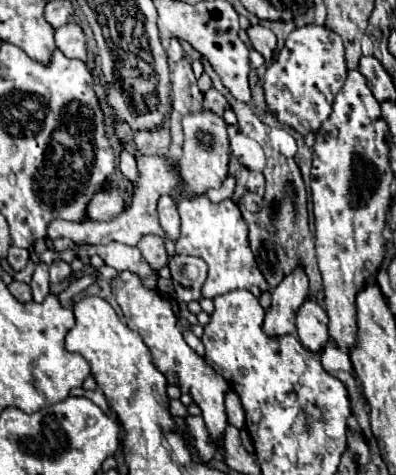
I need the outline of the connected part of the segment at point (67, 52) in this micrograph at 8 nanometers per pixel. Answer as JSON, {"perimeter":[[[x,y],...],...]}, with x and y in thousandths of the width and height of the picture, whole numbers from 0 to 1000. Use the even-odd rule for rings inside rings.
{"perimeter":[[[182,42],[172,51],[141,59],[141,101],[172,122],[197,122],[197,126],[222,122],[217,76],[212,76],[207,59]]]}

